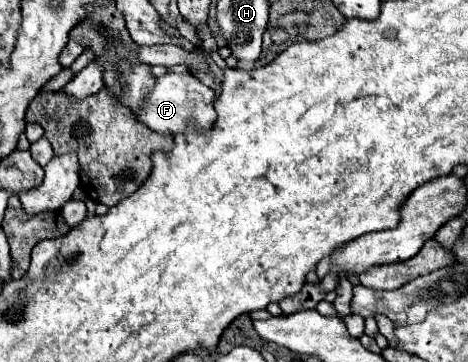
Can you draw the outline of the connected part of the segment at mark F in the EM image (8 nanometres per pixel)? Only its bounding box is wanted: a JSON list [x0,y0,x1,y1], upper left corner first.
[135,73,215,135]

